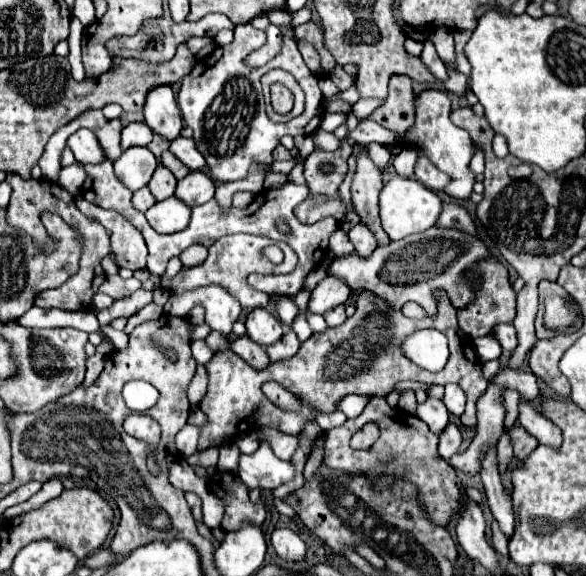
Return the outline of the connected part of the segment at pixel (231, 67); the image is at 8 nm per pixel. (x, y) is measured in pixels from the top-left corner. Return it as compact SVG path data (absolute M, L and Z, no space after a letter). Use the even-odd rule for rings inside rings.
M251 23L237 25L233 43L217 47L209 57L197 61L193 71L181 81L177 103L183 113L183 121L187 127L193 129L193 139L209 165L211 177L221 183L247 177L249 165L253 161L271 165L271 151L275 149L279 139L283 135L311 135L319 127L321 115L325 111L323 93L317 85L317 77L307 69L293 37L283 37L281 51L263 67L245 65L245 57L263 47L265 41L265 31L255 29ZM271 69L289 71L299 81L307 97L305 111L287 123L273 123L265 113L259 79Z

